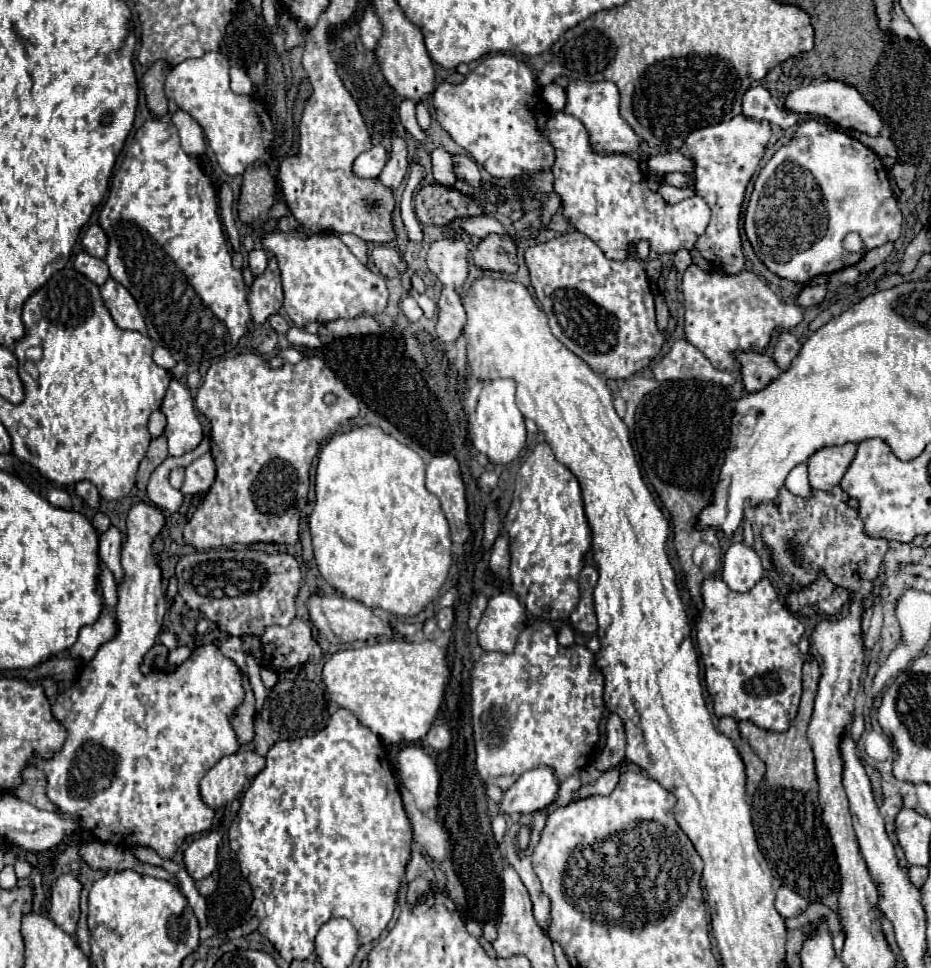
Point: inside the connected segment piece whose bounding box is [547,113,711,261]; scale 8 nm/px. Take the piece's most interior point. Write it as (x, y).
(606, 197)

